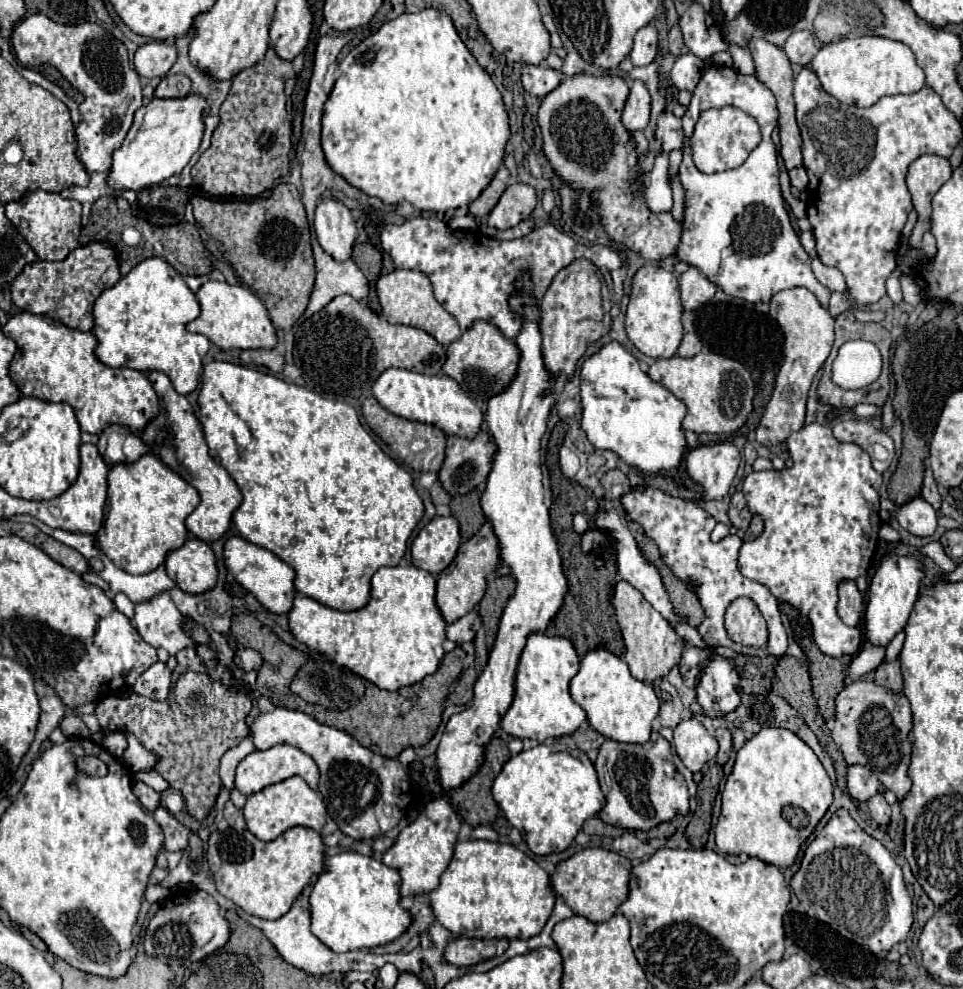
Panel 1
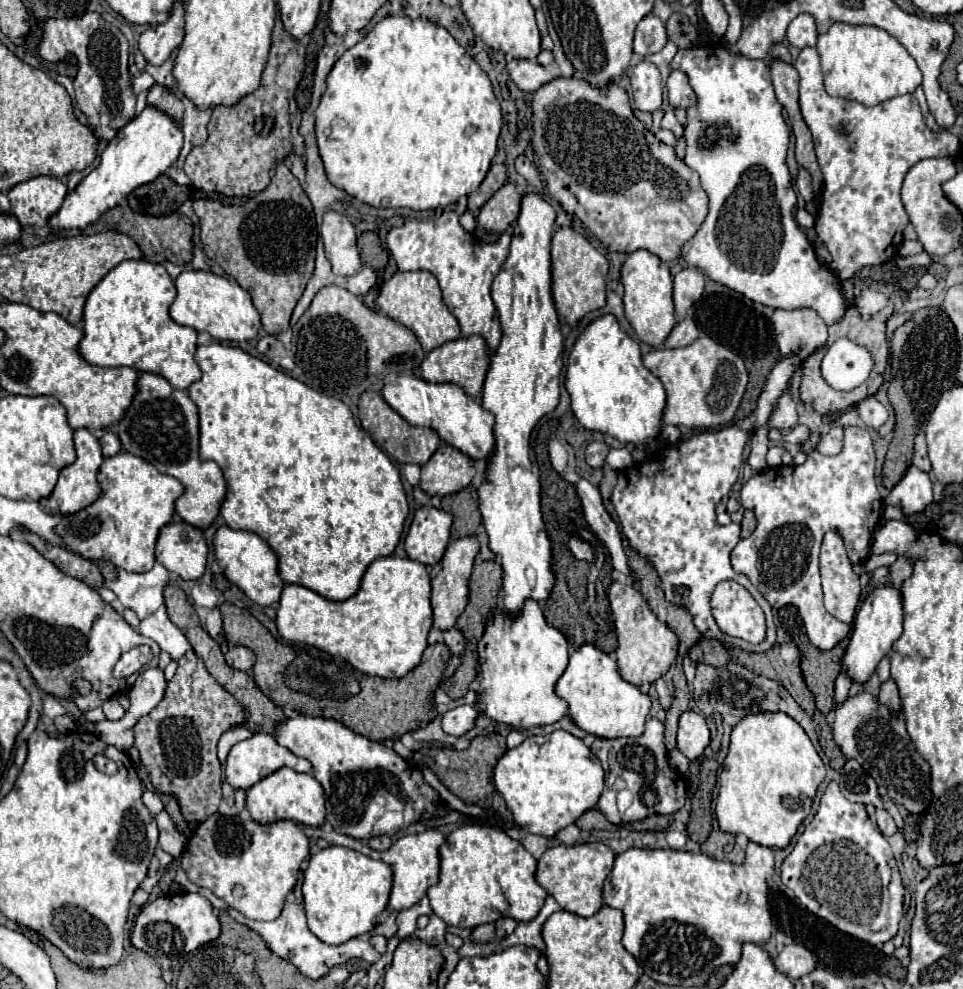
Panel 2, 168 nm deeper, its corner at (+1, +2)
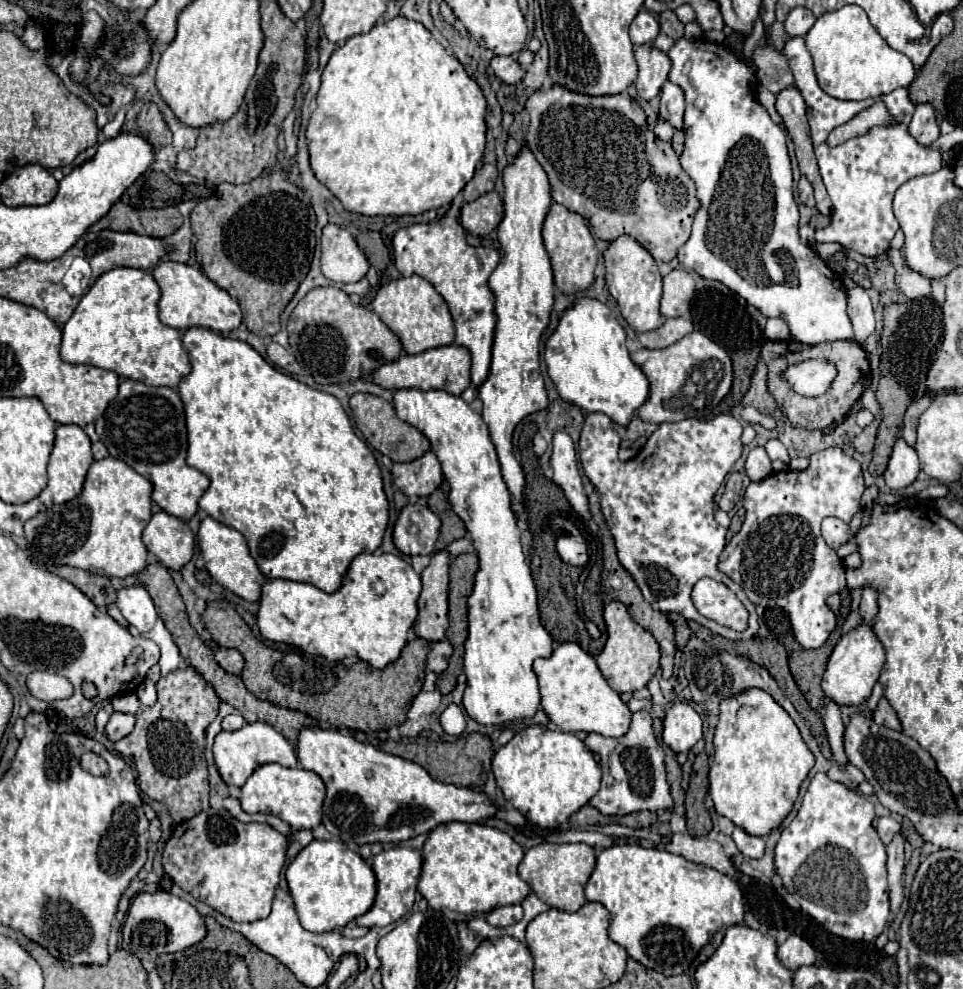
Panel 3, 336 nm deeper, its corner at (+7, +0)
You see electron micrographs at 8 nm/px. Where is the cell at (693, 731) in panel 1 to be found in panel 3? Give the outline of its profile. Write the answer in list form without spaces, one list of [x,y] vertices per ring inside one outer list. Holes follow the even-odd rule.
[[[674,703],[664,715],[662,741],[672,751],[688,753],[702,739],[702,719],[688,703]]]

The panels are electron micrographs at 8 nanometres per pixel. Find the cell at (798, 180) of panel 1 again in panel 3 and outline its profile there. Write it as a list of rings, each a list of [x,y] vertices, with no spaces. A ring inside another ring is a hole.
[[[802,177],[800,183],[798,183],[798,197],[800,197],[800,201],[802,201],[806,207],[814,207],[814,205],[816,205],[812,185],[810,185],[810,181],[808,181],[806,177]]]

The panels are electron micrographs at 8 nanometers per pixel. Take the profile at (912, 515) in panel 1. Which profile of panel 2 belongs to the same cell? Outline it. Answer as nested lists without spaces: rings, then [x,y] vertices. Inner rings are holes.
[[[914,465],[908,467],[902,481],[886,497],[886,505],[900,507],[904,515],[924,513],[932,501],[934,495],[932,495],[930,477],[924,471],[916,469]]]

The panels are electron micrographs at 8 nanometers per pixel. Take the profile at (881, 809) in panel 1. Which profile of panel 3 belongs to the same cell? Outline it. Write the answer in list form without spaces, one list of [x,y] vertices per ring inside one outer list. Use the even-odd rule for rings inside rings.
[[[880,817],[876,823],[876,831],[878,831],[884,845],[888,845],[894,839],[894,835],[900,833],[900,829],[902,829],[902,825],[892,817]]]

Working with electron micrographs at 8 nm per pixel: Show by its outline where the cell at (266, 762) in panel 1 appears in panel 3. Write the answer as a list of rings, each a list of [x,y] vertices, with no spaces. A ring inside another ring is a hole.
[[[246,723],[238,731],[220,731],[214,739],[214,763],[226,785],[242,787],[252,771],[264,763],[280,763],[284,767],[296,767],[296,755],[292,745],[274,727],[266,723]]]

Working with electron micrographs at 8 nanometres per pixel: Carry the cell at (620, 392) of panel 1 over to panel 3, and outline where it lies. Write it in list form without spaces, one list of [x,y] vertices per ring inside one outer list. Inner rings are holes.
[[[580,297],[574,301],[572,307],[564,309],[554,333],[548,337],[544,345],[544,359],[548,365],[548,375],[554,381],[562,399],[578,405],[580,409],[588,413],[602,411],[610,415],[612,421],[626,425],[630,417],[636,413],[636,409],[648,399],[650,389],[648,389],[648,379],[642,373],[642,369],[632,363],[624,341],[626,341],[626,333],[622,325],[602,301],[592,299],[592,297]]]

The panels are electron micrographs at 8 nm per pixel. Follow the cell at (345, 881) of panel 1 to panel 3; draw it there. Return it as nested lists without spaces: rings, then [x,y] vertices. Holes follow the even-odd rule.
[[[314,839],[306,845],[286,869],[286,881],[298,919],[308,931],[342,929],[346,923],[364,915],[376,897],[376,879],[372,867],[342,841]]]

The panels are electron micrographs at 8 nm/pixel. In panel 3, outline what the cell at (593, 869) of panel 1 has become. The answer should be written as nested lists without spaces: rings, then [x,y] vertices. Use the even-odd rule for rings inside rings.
[[[540,843],[526,851],[522,863],[518,865],[518,875],[532,887],[540,901],[560,911],[574,913],[586,903],[584,885],[594,871],[594,859],[596,853],[586,843]]]

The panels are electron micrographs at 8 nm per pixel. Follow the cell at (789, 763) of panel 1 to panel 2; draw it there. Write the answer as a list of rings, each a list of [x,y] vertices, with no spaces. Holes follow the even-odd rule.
[[[784,713],[744,717],[730,735],[730,751],[722,765],[716,819],[720,831],[746,835],[750,841],[786,849],[812,809],[814,795],[826,777],[824,763],[804,729]]]

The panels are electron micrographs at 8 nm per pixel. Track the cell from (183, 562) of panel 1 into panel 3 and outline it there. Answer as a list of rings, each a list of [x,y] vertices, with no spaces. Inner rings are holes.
[[[158,511],[148,521],[142,541],[148,551],[168,569],[180,569],[192,559],[194,535],[184,519]]]

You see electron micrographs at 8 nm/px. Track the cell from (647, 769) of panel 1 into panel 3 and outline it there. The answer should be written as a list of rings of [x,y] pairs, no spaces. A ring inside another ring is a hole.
[[[648,711],[632,713],[632,723],[626,735],[616,739],[616,747],[612,749],[612,739],[604,739],[602,735],[588,733],[584,741],[590,751],[602,755],[602,763],[606,763],[606,771],[602,777],[600,791],[590,799],[590,805],[596,807],[604,815],[626,815],[636,811],[660,811],[672,807],[670,785],[666,781],[664,767],[664,749],[658,745],[652,731],[652,717]]]

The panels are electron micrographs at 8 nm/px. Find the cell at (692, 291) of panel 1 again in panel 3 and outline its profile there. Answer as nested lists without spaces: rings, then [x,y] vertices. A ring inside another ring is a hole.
[[[674,269],[664,277],[664,295],[660,301],[660,313],[664,317],[680,317],[688,313],[690,299],[694,295],[694,279],[684,269]]]

